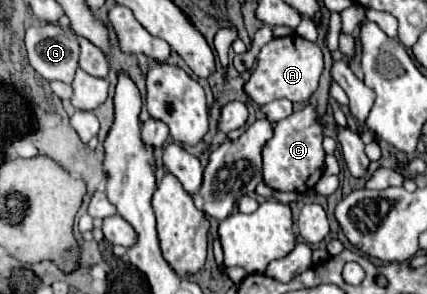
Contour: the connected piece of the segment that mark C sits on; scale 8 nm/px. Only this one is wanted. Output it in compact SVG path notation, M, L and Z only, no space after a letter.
M305 106L299 112L293 112L289 118L283 118L273 126L273 138L263 146L263 182L279 192L305 192L311 190L317 180L323 174L323 156L325 150L321 146L323 142L323 128L315 118L313 106Z

